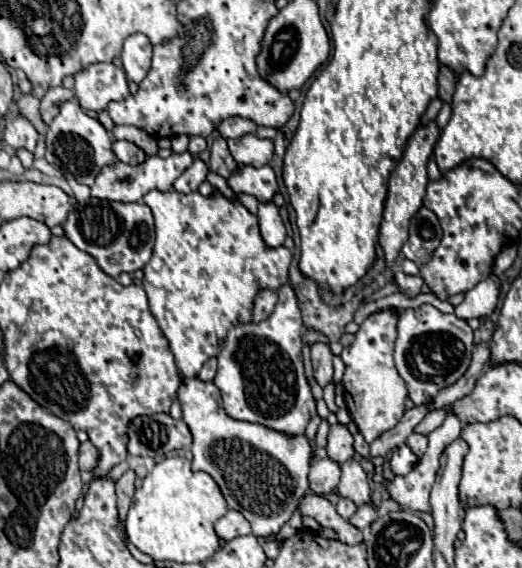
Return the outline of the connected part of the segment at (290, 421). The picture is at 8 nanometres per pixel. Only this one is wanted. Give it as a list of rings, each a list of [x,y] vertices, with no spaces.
[[[283,283],[277,289],[277,295],[279,301],[267,319],[263,319],[261,323],[239,323],[237,327],[231,327],[227,331],[225,339],[221,339],[221,351],[217,353],[217,375],[213,383],[219,387],[223,409],[231,419],[257,423],[285,435],[303,435],[307,423],[315,417],[315,399],[311,395],[311,387],[307,383],[301,359],[303,321],[293,287],[289,283]]]

